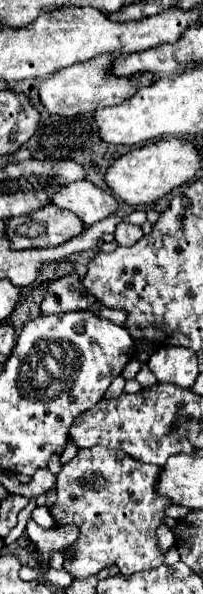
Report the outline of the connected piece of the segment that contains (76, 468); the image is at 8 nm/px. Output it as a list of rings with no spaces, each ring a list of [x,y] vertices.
[[[105,446],[79,450],[77,456],[61,468],[57,474],[57,502],[51,506],[51,514],[55,520],[59,520],[59,524],[75,524],[81,530],[79,540],[73,544],[75,554],[67,556],[65,562],[65,570],[73,578],[87,578],[111,564],[115,564],[123,576],[159,568],[163,564],[163,554],[157,548],[155,530],[165,516],[163,510],[171,502],[155,492],[155,474],[159,474],[159,466],[131,460],[131,456],[123,454],[121,450],[111,450]]]

